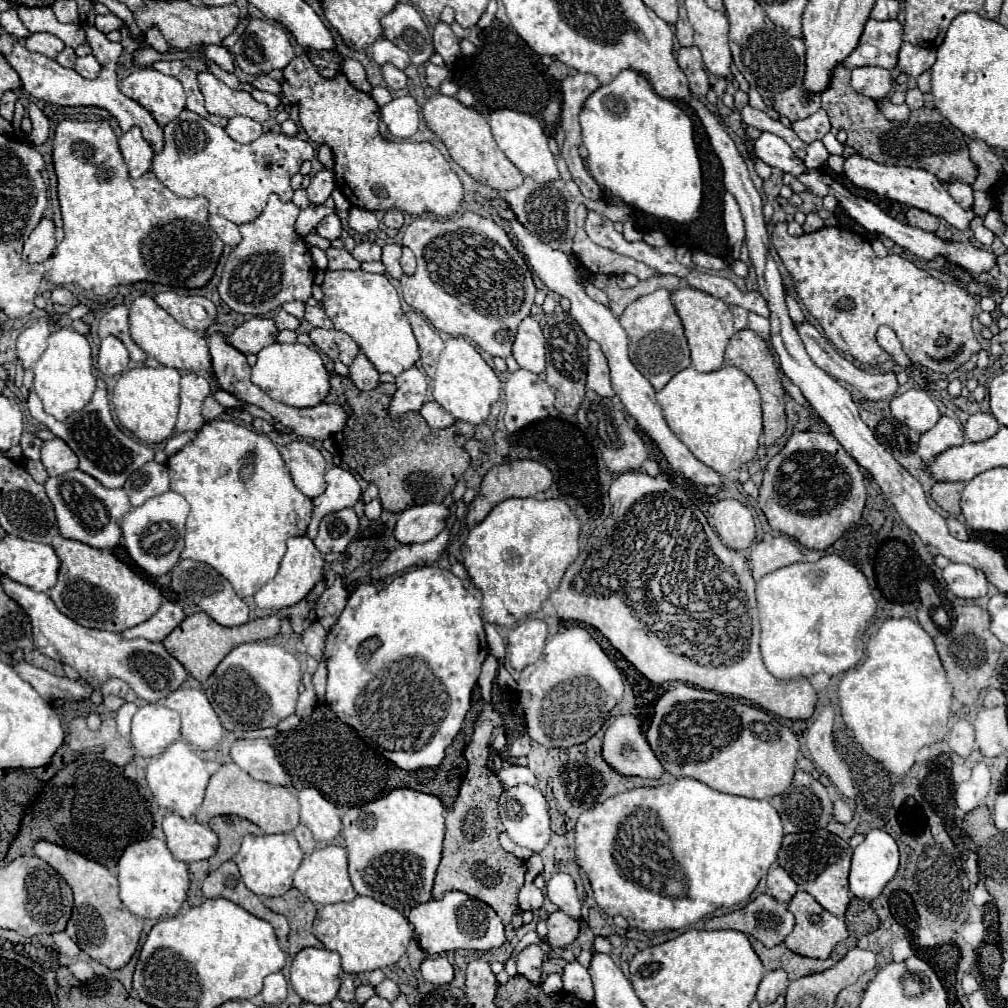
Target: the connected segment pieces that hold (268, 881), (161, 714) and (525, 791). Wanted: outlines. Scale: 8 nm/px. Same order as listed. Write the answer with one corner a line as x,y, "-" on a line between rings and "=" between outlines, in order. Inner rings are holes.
272,834
272,836
246,836
234,862
238,864
240,876
248,890
256,896
282,896
292,888
292,876
298,870
304,858
302,848
298,846
292,834
=
154,702
138,708
132,718
132,746
144,758
162,754
162,750
180,738
178,712
=
518,784
514,788
504,790
498,798
498,810
500,810
500,818
502,818
502,824
508,832
508,836
516,844
526,846
534,852
540,852
548,844
548,840
550,840
548,804
546,804
546,798
542,796
542,792
538,788
528,786
528,784

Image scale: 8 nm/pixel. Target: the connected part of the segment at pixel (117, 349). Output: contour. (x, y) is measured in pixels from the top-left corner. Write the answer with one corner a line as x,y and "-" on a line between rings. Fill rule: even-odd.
106,336
100,342
98,362
96,362
96,368
98,368
100,374
104,374
104,376
122,374
128,368
128,362
130,362
128,352
116,336

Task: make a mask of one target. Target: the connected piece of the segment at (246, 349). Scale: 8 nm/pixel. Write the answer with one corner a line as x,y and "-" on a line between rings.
250,318
242,326
238,326
226,338
226,342
234,346
238,352
242,352
244,356
248,356
248,354
258,354
264,346
272,344
276,340
276,334
278,330
274,326
274,320

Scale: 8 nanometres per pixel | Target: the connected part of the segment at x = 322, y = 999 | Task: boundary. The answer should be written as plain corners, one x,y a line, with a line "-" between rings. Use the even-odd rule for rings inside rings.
304,948
296,954
290,968
294,992
312,1004
328,1004
340,988
340,956
326,948

